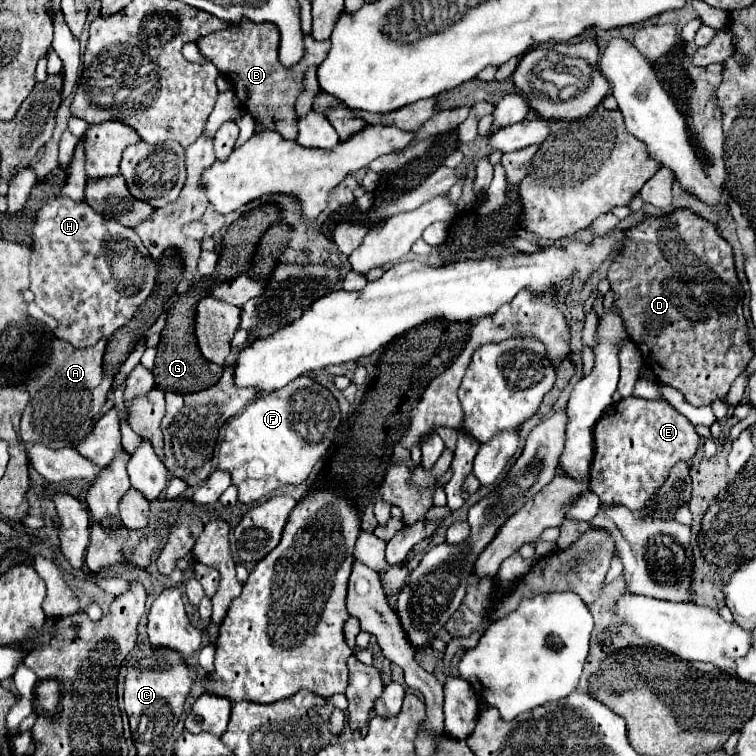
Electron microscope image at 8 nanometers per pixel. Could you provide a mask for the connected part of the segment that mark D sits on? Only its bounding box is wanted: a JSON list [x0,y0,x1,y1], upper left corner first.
[608,210,754,406]

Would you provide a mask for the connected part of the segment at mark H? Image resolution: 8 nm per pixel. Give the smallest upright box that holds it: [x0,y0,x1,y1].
[30,196,158,348]

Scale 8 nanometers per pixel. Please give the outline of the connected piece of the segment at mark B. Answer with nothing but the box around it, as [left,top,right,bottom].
[196,20,330,140]

